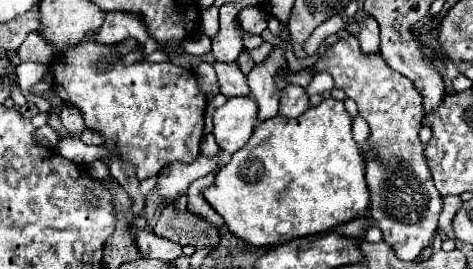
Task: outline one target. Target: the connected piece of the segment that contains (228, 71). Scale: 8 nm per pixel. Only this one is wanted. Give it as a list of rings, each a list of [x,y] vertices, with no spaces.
[[[215,63],[221,93],[225,97],[249,97],[249,85],[245,75],[239,71],[237,63]]]

